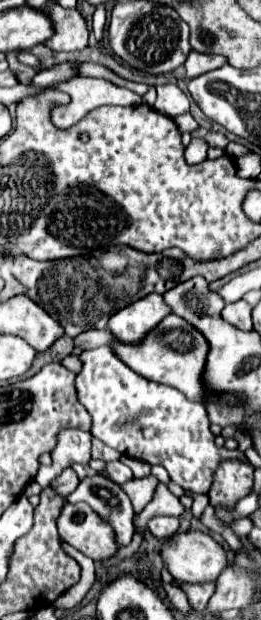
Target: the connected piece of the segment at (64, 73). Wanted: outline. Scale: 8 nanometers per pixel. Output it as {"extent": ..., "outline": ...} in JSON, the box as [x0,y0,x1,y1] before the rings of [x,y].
{"extent":[32,64,76,86],"outline":[[[56,64],[52,68],[46,68],[46,70],[40,70],[32,84],[34,86],[50,86],[54,82],[60,82],[60,80],[68,80],[72,76],[76,76],[76,64]]]}

